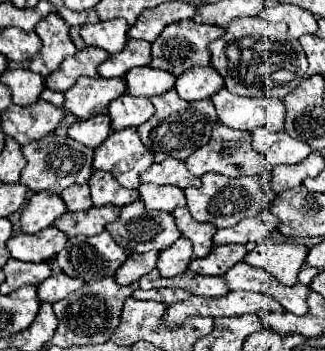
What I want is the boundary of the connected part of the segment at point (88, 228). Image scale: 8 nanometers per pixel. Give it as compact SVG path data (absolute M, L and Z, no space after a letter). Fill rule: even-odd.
M106 205L106 207L92 207L88 211L80 211L80 213L64 213L62 217L58 217L58 221L54 221L54 227L60 229L62 233L66 233L68 237L74 235L98 235L104 231L106 223L116 221L120 215L118 207Z

